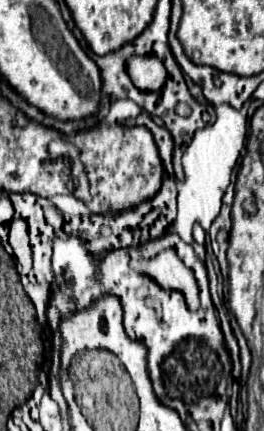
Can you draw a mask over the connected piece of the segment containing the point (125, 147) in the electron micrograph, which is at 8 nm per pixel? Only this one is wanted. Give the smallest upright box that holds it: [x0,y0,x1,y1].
[75,122,163,214]

